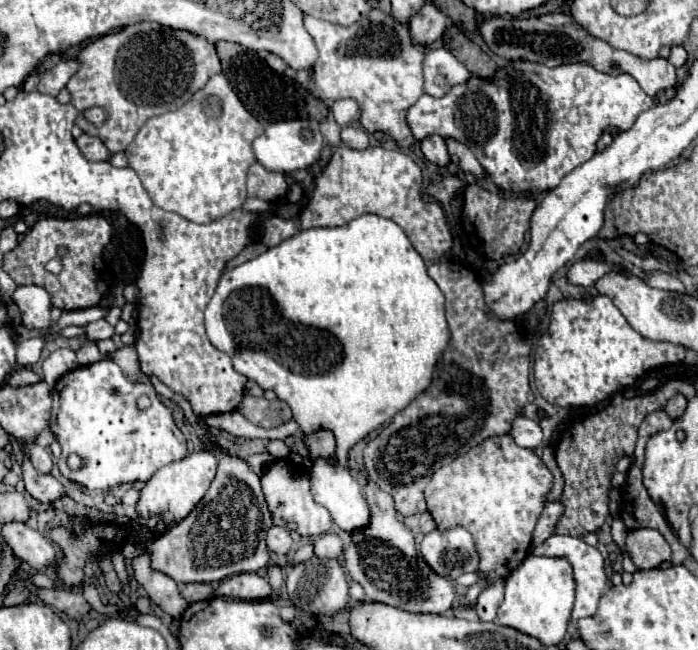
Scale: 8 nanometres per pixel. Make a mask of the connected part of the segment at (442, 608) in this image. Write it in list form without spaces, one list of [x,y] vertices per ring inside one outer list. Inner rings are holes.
[[[373,481],[365,489],[371,507],[371,523],[367,529],[351,535],[351,545],[345,549],[345,567],[353,581],[361,583],[369,601],[379,601],[413,613],[449,613],[459,605],[459,595],[449,579],[437,575],[415,551],[411,531],[397,521],[391,495],[381,491]]]

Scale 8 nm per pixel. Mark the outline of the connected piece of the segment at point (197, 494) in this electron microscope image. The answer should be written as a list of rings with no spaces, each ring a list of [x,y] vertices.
[[[197,451],[187,455],[181,461],[169,463],[163,469],[159,469],[157,473],[153,473],[153,477],[143,485],[139,501],[137,501],[137,515],[141,519],[149,519],[153,515],[161,517],[167,525],[171,521],[181,521],[189,515],[189,511],[201,501],[201,497],[207,493],[209,483],[215,477],[215,469],[217,469],[217,459],[215,455],[207,453],[207,451]]]

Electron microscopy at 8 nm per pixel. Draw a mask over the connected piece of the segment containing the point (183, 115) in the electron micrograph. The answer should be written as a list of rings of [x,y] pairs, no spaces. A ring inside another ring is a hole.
[[[213,75],[181,109],[151,117],[125,155],[157,207],[193,223],[209,223],[243,207],[247,171],[255,163],[251,143],[261,133],[263,125],[243,107],[227,79]]]

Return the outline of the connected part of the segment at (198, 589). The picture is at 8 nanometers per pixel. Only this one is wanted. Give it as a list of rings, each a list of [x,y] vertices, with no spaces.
[[[187,583],[181,591],[183,599],[187,603],[195,603],[195,601],[203,601],[203,599],[211,599],[215,593],[213,593],[213,587],[209,583]]]

